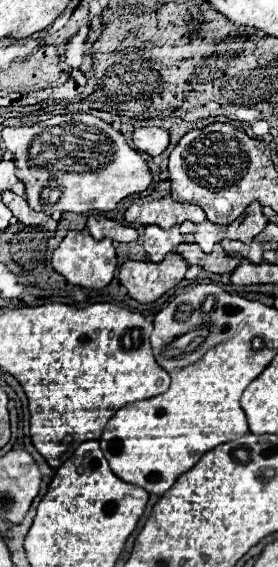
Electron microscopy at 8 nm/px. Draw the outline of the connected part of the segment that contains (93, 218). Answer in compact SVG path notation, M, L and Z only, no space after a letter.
M90 215L86 227L94 239L108 237L118 243L130 243L130 241L136 241L136 237L138 237L138 231L134 227L130 227L130 225L124 227L118 221L106 219L104 215Z

